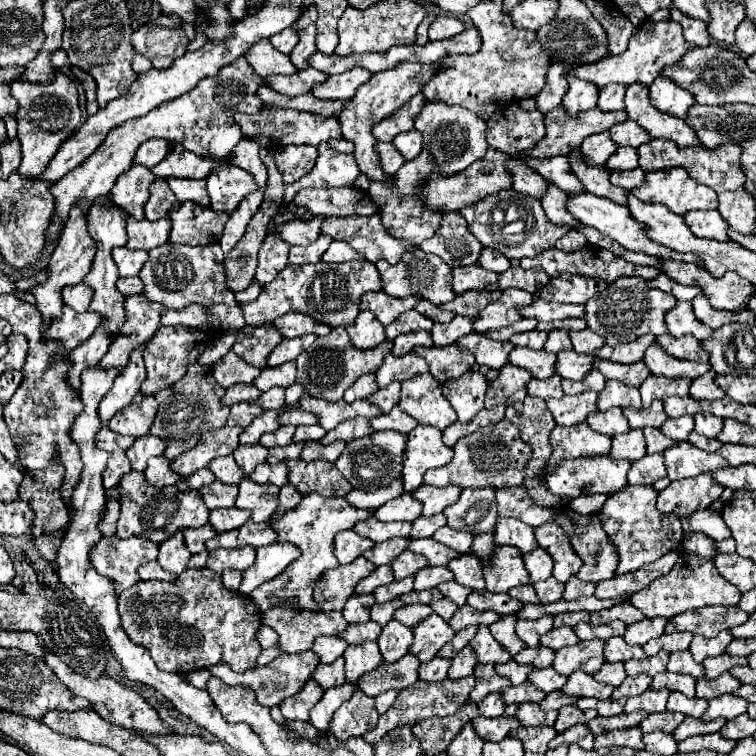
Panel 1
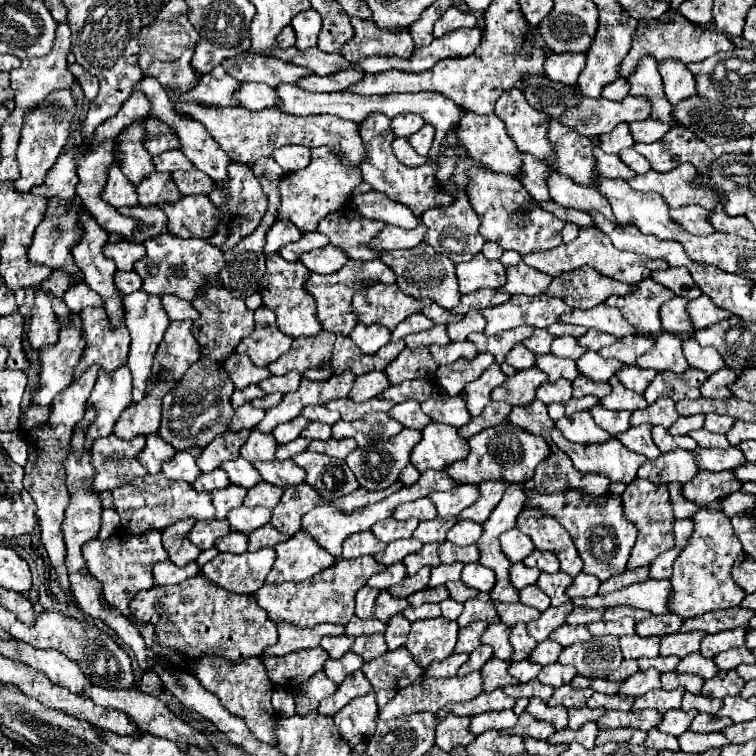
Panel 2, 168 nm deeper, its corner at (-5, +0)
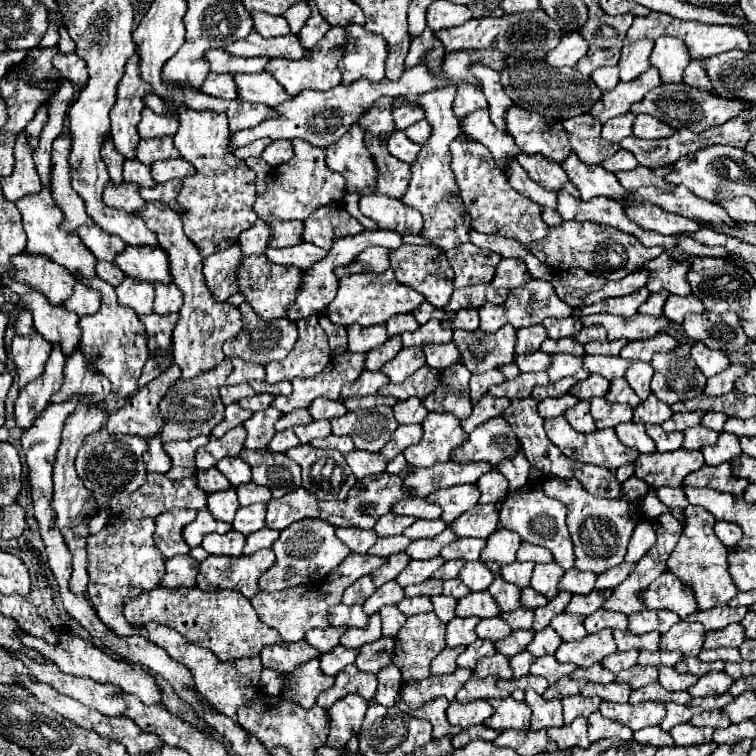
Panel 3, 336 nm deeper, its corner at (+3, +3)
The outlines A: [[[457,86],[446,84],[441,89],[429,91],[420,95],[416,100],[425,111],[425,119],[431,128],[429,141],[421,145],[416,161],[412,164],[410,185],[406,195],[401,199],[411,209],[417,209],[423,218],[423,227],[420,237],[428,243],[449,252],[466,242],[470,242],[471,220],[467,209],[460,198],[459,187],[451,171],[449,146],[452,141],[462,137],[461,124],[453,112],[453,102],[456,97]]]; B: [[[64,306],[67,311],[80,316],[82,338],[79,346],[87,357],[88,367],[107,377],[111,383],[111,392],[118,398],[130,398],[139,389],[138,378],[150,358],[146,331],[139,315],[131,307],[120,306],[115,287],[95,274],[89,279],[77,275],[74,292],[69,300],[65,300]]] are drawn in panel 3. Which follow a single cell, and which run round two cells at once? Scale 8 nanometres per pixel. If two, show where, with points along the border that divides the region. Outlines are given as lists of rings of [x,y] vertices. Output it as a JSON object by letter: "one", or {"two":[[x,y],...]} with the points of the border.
{"A":"one","B":{"two":[[77,281],[80,280],[89,288],[95,289],[100,295],[97,310],[80,317]]}}

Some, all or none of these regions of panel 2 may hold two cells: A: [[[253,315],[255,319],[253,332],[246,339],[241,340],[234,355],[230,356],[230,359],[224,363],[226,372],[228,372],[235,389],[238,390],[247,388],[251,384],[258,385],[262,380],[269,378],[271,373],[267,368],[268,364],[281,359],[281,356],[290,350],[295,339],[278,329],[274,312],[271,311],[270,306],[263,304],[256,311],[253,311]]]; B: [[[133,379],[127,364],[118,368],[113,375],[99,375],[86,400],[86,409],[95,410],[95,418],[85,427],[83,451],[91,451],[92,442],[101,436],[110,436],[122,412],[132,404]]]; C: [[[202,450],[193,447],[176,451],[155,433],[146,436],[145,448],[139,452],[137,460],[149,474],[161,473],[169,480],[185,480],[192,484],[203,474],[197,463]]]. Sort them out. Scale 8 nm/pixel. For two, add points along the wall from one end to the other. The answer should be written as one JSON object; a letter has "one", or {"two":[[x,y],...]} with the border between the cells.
{"A":{"two":[[235,353],[245,354],[256,365],[266,367]]},"B":"one","C":{"two":[[176,451],[160,468],[161,472]]}}

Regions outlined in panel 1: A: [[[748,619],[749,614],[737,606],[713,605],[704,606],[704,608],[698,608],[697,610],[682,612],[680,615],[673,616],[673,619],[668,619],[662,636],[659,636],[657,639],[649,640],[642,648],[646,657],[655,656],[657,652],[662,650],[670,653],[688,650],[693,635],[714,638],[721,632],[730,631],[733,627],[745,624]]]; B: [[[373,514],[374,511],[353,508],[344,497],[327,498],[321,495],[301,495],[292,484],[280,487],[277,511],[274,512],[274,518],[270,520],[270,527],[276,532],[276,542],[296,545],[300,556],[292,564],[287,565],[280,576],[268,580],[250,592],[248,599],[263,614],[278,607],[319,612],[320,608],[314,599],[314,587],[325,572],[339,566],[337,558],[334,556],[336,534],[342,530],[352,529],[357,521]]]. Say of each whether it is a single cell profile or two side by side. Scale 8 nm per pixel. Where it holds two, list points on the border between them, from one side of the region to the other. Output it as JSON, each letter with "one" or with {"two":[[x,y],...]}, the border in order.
{"A":{"two":[[663,633],[687,631],[692,635]]},"B":{"two":[[302,495],[292,507],[274,517]]}}

